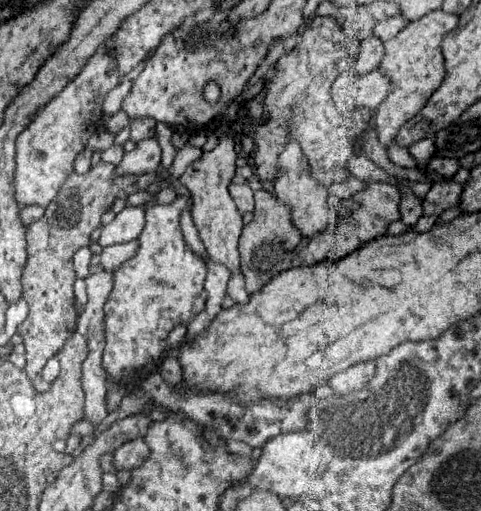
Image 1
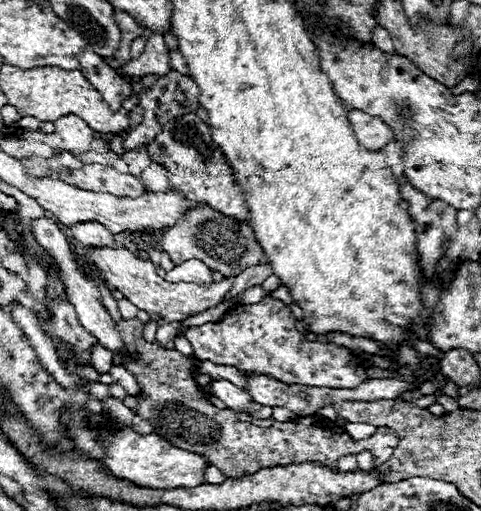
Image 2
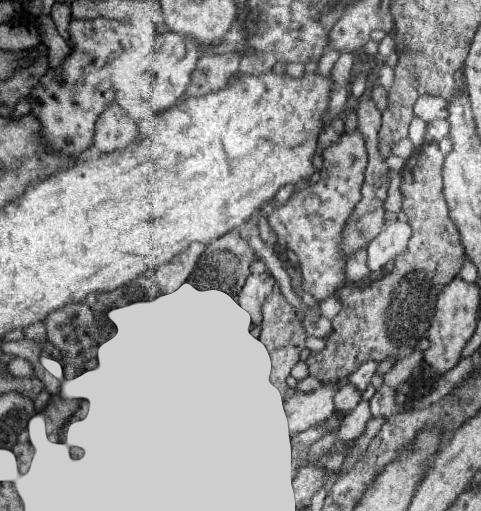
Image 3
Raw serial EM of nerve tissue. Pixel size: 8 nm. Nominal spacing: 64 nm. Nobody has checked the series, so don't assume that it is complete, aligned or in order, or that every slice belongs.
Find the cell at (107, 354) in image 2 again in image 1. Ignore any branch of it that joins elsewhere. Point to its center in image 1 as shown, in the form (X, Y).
(139, 127)

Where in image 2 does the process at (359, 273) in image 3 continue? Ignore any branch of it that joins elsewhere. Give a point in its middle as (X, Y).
(224, 373)

